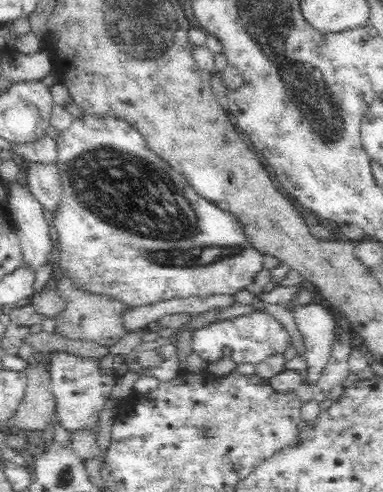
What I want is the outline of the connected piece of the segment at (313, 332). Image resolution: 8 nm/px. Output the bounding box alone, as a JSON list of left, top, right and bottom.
[293,300,337,388]

